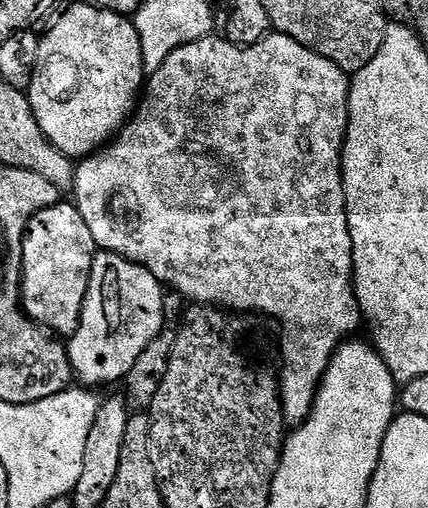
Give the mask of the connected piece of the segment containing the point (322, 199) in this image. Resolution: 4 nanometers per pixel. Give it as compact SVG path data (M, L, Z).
M272 32L252 46L238 46L227 41L226 37L215 37L197 39L177 48L161 68L149 75L145 93L127 125L102 150L87 155L76 165L73 201L81 216L85 216L85 224L89 224L89 232L93 232L93 240L100 251L120 254L122 258L145 267L164 287L171 289L172 286L177 293L184 294L188 303L222 308L228 312L254 312L266 316L276 327L279 325L283 329L283 338L281 334L277 342L281 355L279 399L283 405L284 422L294 428L311 414L323 374L329 368L335 349L348 341L354 335L351 333L361 326L355 288L351 284L353 240L349 236L343 187L343 141L347 135L351 83L348 74L337 68L333 60L325 60L325 56L305 48L305 44L297 44L297 40L284 34Z

